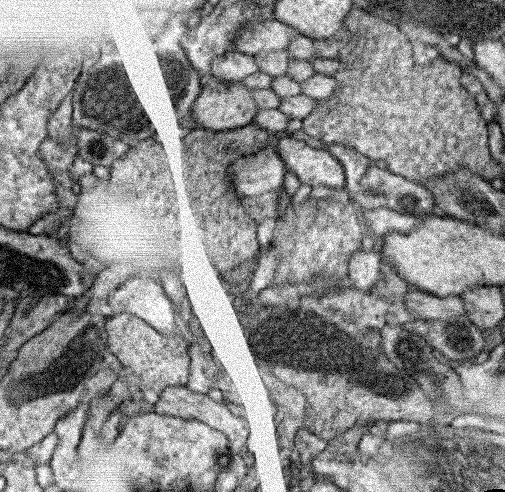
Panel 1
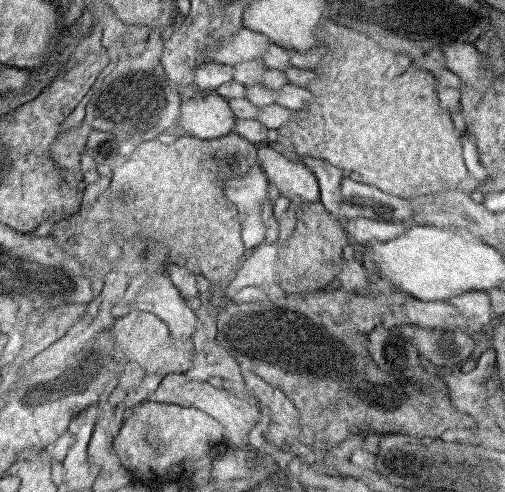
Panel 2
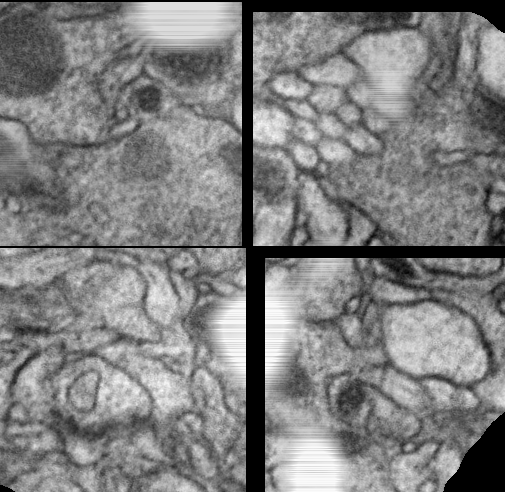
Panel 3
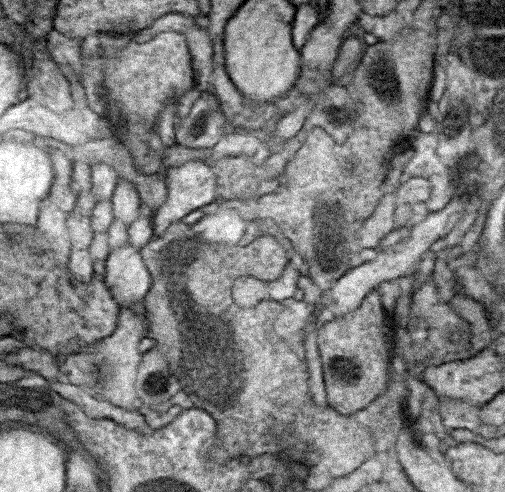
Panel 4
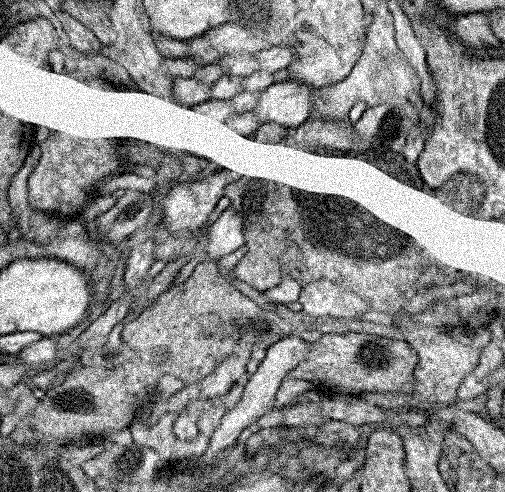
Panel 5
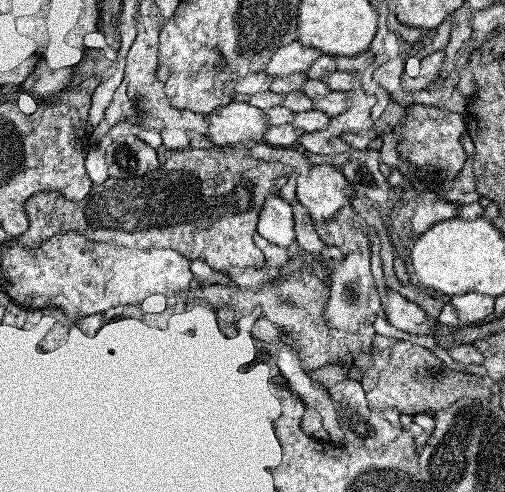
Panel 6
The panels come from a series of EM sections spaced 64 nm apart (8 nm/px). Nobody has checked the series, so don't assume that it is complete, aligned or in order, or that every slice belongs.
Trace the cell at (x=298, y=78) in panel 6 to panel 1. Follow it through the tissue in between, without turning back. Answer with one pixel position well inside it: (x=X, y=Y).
(x=275, y=63)

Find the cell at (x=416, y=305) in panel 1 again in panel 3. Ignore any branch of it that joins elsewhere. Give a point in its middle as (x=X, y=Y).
(x=407, y=394)

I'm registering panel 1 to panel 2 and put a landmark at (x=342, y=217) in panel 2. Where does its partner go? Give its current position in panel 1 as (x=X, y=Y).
(x=365, y=207)

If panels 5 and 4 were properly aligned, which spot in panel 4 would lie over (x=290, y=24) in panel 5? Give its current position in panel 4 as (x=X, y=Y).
(x=51, y=274)

